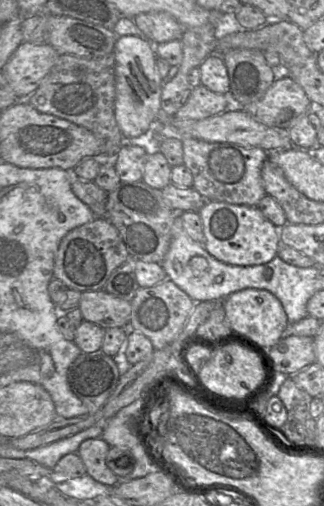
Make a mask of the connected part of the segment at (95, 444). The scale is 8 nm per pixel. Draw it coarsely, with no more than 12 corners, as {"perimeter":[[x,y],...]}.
{"perimeter":[[84,440],[77,454],[86,474],[109,487],[118,478],[106,465],[110,446]]}

